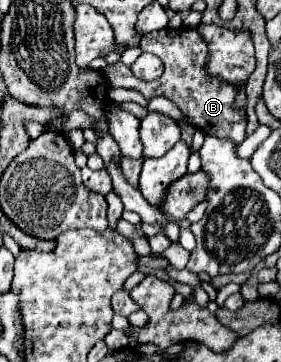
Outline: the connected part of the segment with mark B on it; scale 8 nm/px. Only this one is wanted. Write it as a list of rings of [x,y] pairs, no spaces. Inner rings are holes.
[[[166,27],[162,31],[146,33],[140,41],[140,49],[150,51],[156,57],[160,57],[160,61],[164,63],[164,73],[154,81],[142,81],[142,79],[134,77],[130,67],[126,67],[124,63],[116,63],[116,65],[110,65],[102,71],[108,85],[134,89],[134,91],[142,93],[146,99],[162,95],[162,97],[170,99],[182,111],[184,123],[204,131],[206,135],[214,135],[220,139],[232,139],[236,145],[244,141],[244,137],[246,137],[244,135],[246,111],[234,107],[234,101],[236,101],[236,95],[240,89],[206,71],[208,47],[196,29],[186,29],[186,27],[170,29],[170,27]]]

